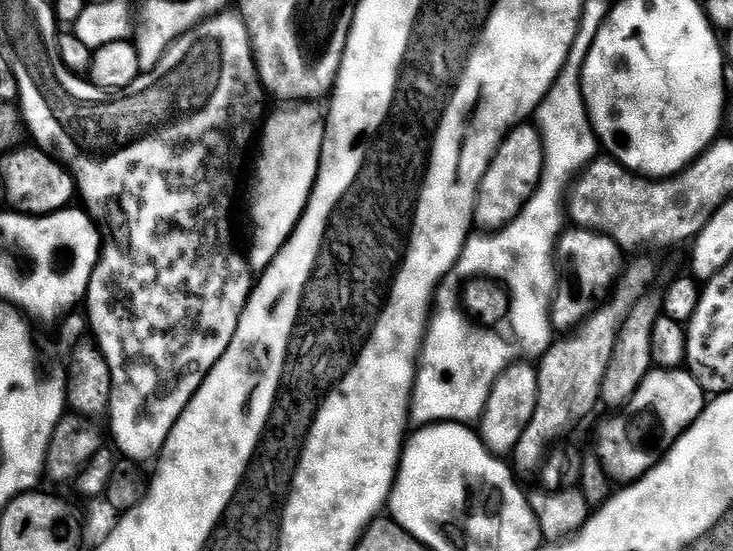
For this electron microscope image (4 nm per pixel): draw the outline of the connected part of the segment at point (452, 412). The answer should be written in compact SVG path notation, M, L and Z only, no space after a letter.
M573 50L568 53L568 61L534 113L534 124L544 146L544 169L532 196L517 213L520 224L509 224L508 227L499 229L496 233L500 240L488 238L488 244L476 244L476 248L469 248L465 244L457 258L460 261L460 272L464 272L464 276L472 276L472 272L488 272L488 276L504 280L504 288L500 288L500 292L492 296L492 308L488 308L488 304L484 304L484 308L476 308L476 312L488 312L488 316L484 316L484 324L472 324L472 320L468 320L468 316L464 316L464 312L456 308L456 280L448 280L448 284L442 281L436 287L428 331L424 334L424 343L416 366L416 385L412 387L410 420L413 425L454 423L468 426L479 421L484 413L484 403L492 393L492 386L497 378L511 364L535 361L554 343L551 309L558 279L558 264L554 257L556 242L566 228L566 197L577 175L598 156L596 133L592 130L592 124L588 120L588 107L584 105L584 96L580 93L583 61L578 52Z

